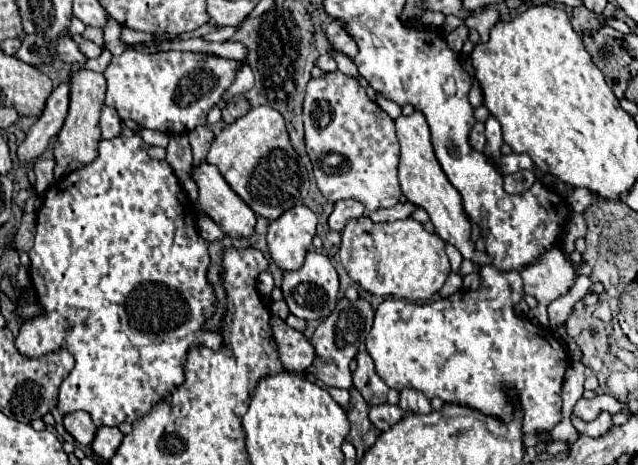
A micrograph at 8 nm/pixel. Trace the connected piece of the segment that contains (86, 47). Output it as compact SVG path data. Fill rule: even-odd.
M68 34L68 36L78 44L80 52L82 52L82 54L86 54L88 58L98 58L98 56L100 56L102 48L100 48L100 46L96 46L94 42L86 40L86 38L84 38L84 36L80 36L80 34Z

